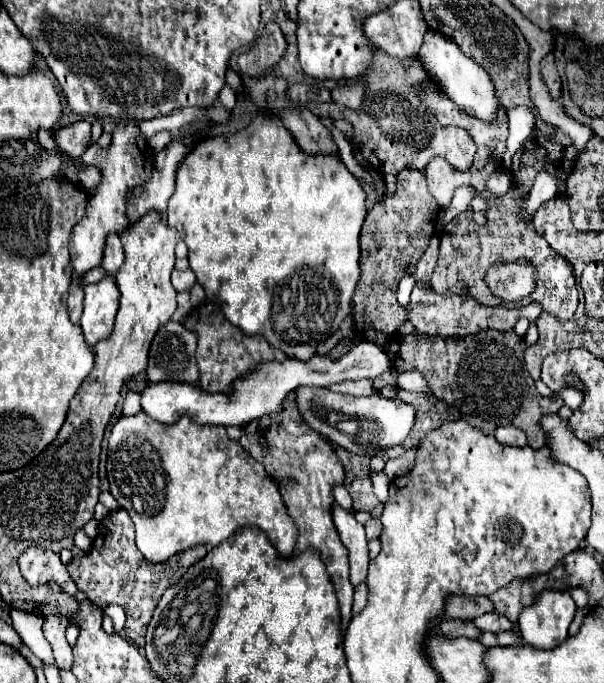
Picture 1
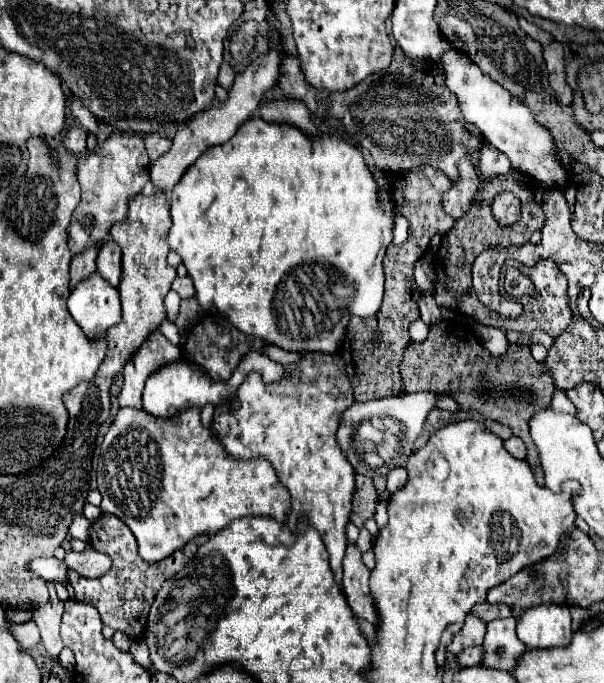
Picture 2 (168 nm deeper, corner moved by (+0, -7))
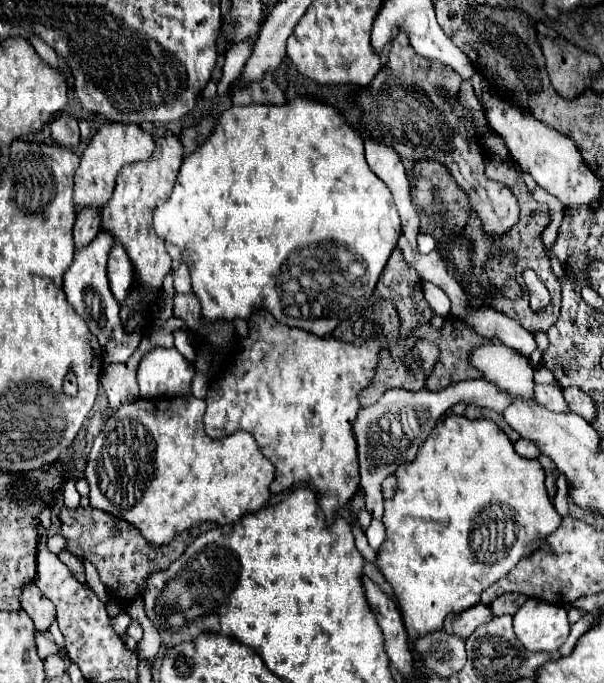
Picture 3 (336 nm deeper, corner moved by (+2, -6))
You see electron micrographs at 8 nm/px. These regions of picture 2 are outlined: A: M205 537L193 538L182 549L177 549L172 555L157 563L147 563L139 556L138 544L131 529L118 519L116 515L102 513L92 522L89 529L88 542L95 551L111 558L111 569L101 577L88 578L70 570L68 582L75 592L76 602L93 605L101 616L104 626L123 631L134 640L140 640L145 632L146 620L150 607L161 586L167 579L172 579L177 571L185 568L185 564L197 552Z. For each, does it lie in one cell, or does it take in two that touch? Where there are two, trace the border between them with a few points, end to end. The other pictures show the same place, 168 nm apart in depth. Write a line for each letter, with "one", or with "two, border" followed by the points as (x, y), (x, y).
A: one

